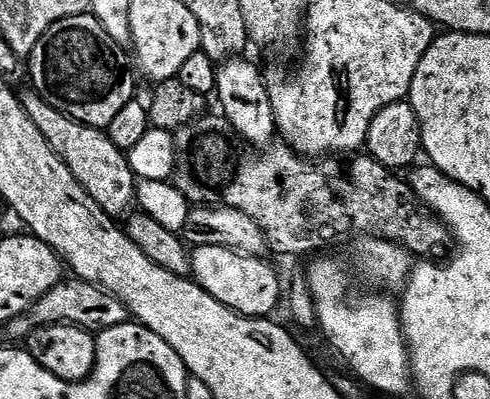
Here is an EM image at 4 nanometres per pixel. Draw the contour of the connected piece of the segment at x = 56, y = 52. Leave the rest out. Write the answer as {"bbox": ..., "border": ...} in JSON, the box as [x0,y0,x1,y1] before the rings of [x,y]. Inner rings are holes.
{"bbox":[29,16,136,130],"border":[[[70,16],[49,26],[29,57],[34,91],[64,116],[106,130],[136,95],[135,80],[114,50],[96,16]]]}

